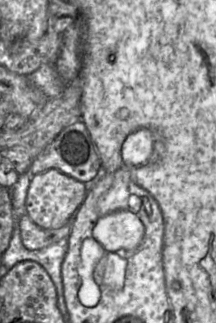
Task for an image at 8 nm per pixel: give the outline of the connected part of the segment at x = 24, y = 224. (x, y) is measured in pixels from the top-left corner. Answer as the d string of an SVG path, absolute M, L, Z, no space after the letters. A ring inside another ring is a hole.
M25 214L18 222L21 240L28 250L38 250L54 244L62 238L68 237L72 220L56 229L45 229L34 224Z

